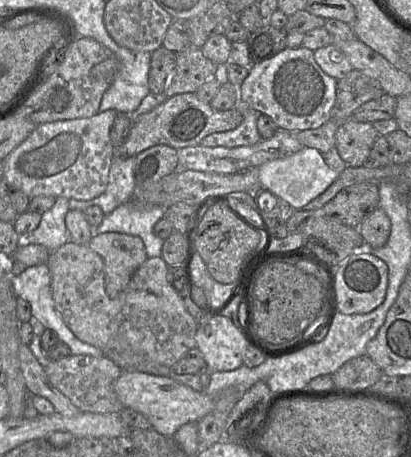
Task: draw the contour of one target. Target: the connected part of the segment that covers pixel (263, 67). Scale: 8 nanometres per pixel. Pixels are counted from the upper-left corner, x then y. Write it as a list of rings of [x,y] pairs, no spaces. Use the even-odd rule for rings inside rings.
[[[303,46],[285,48],[269,59],[251,64],[248,76],[240,85],[240,99],[290,132],[322,126],[331,119],[338,81],[322,70],[313,52]]]

